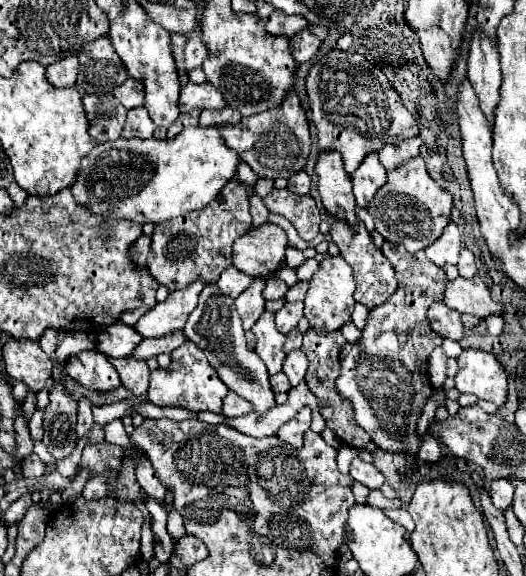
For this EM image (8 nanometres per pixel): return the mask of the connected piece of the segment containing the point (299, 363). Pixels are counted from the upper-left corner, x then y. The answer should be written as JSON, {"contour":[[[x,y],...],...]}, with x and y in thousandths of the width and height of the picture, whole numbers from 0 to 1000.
{"contour":[[[557,608],[546,615],[542,628],[538,628],[538,646],[546,649],[553,674],[561,674],[568,663],[576,663],[580,646],[584,646],[584,622],[572,608]]]}

